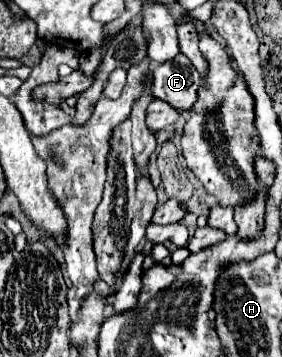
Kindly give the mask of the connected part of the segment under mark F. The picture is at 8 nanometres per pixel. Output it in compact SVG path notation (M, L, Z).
M180 54L174 60L168 60L154 68L152 72L152 96L164 100L176 110L190 110L196 102L200 90L200 74L190 64L190 60Z

